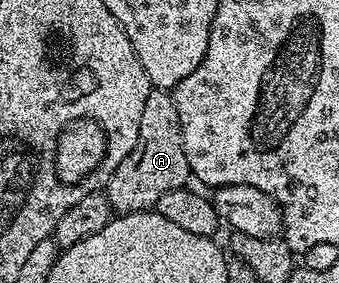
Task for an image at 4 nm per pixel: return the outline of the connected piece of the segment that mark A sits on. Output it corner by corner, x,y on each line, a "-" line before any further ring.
151,90
144,98
144,114
140,114
140,130
134,149
116,166
112,178
104,189
111,209
115,213
148,212
160,202
160,194
167,190
184,188
190,173
188,158
184,154
180,114
176,114
173,95
166,90

